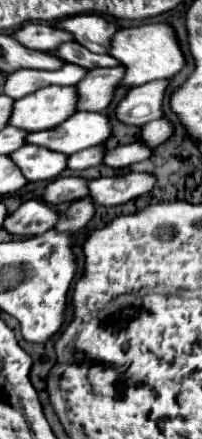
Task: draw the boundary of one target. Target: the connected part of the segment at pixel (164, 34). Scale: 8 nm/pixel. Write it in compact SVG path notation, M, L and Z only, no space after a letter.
M147 23L139 27L129 27L129 29L119 29L111 41L111 51L115 59L121 61L125 67L125 77L121 85L143 85L155 79L171 79L185 67L185 55L181 51L179 39L175 29L169 23Z

